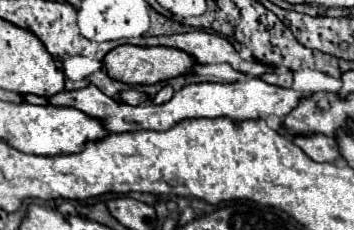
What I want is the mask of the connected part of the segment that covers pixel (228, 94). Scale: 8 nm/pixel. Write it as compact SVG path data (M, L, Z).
M253 77L245 83L195 83L195 85L185 85L179 89L171 101L163 105L155 103L145 103L139 107L131 105L121 105L115 99L107 97L101 93L95 85L87 85L77 91L61 91L51 95L47 101L51 105L63 105L63 107L75 107L81 109L83 113L103 119L103 125L111 133L125 133L125 131L141 131L141 129L153 129L153 131L167 131L173 125L177 125L183 119L199 119L199 117L229 117L231 121L247 121L247 119L267 119L269 115L285 117L289 115L303 97L309 97L311 93L299 93L295 89L285 89L277 85L269 85L259 77Z

